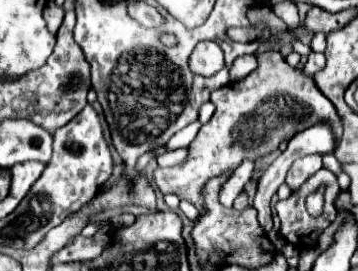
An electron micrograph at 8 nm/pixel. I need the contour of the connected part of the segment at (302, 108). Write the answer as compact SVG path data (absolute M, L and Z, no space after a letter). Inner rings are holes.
M278 51L258 53L256 59L258 67L248 77L212 93L216 111L212 119L204 127L200 127L196 139L190 143L186 163L172 169L158 167L154 173L154 181L164 195L174 193L176 197L190 201L200 211L200 215L206 209L202 189L212 177L236 169L244 159L258 161L270 155L282 141L294 137L302 129L318 125L320 121L328 123L338 139L342 135L342 123L334 105L322 95L320 89L316 89L316 83L308 75L304 75L300 69L290 67ZM268 101L272 103L270 121L252 121L256 109L266 105Z

